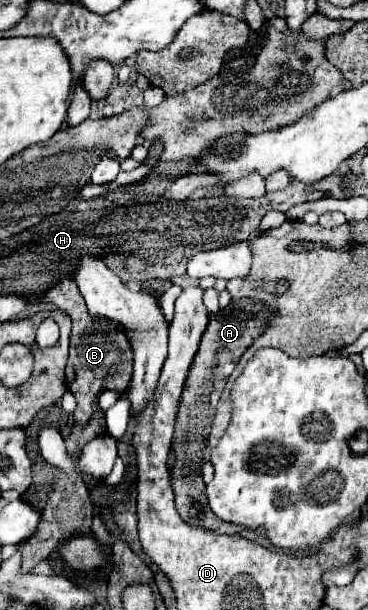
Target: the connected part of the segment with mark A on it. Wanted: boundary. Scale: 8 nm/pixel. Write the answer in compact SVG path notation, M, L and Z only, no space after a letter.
M241 299L237 303L229 303L225 307L225 313L221 311L221 313L211 315L211 321L209 321L209 325L207 325L207 329L203 333L199 351L197 351L197 355L193 359L191 369L189 369L189 375L187 375L187 381L185 381L185 387L183 387L183 393L181 393L181 401L179 401L177 421L175 421L175 433L173 433L173 453L175 453L175 459L173 459L173 465L171 465L169 473L171 473L171 487L173 487L173 493L175 493L177 513L181 515L181 519L185 523L189 523L193 527L209 529L209 531L215 531L215 533L237 533L237 529L243 529L243 527L237 527L237 525L227 525L217 515L213 515L213 511L211 511L211 507L207 503L207 493L205 493L205 483L203 483L203 477L201 477L201 467L205 463L207 435L211 431L211 423L213 423L213 417L215 417L215 409L217 409L221 391L223 391L229 375L233 373L239 357L255 341L255 337L261 335L261 331L265 331L267 317L269 317L269 313L263 309L263 305L261 303L253 303L253 299Z

